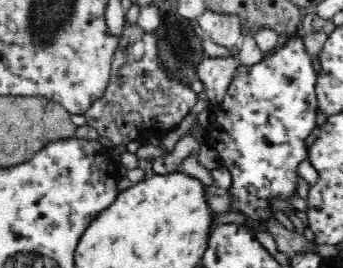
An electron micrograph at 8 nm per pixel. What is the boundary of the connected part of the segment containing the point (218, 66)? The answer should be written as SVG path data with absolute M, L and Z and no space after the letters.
M239 51L233 56L225 58L207 57L197 68L197 74L203 83L212 106L217 108L222 98L227 94L229 85L234 79L235 71L238 70Z

